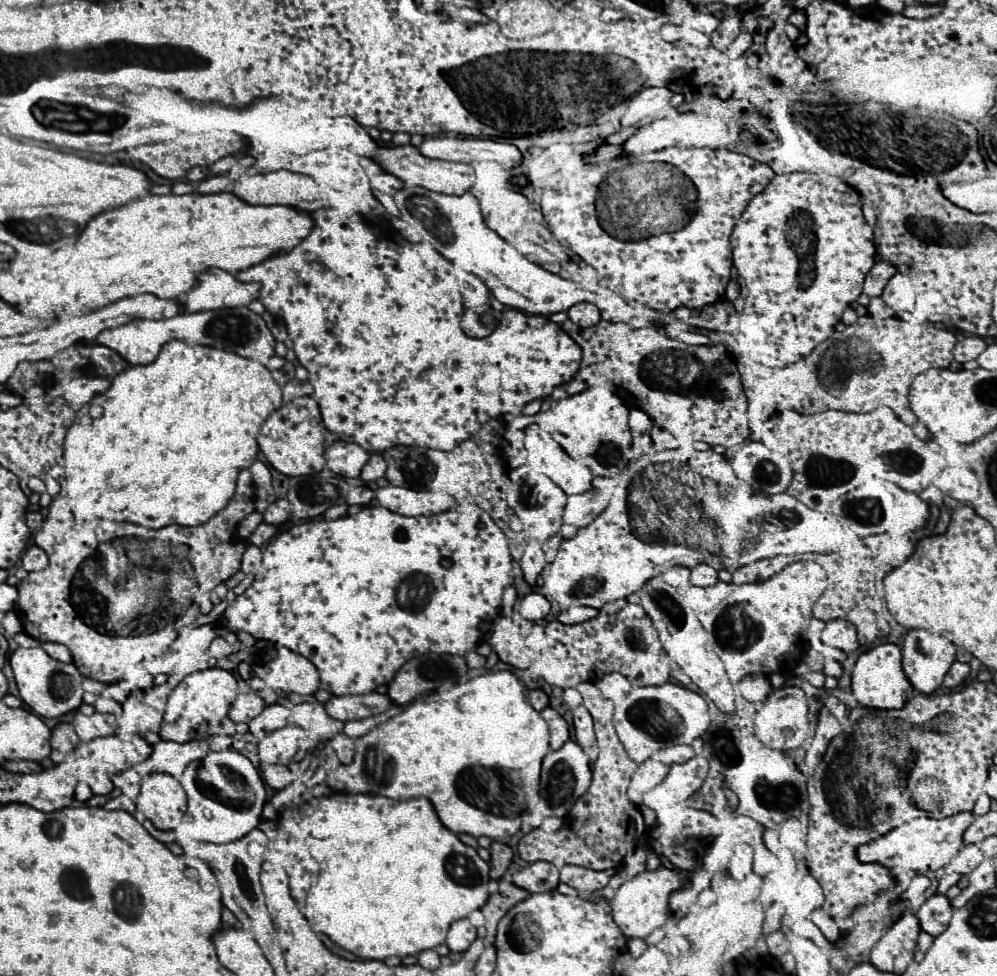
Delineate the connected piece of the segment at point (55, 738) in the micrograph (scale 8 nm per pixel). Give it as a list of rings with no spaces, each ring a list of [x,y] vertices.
[[[60,723],[60,725],[56,725],[52,729],[50,743],[52,743],[52,749],[56,749],[56,751],[60,751],[64,755],[70,755],[72,749],[80,743],[80,739],[78,739],[72,723]]]

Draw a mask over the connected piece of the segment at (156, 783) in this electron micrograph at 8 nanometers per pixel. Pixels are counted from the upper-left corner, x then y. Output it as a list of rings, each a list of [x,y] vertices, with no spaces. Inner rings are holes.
[[[150,773],[142,779],[138,809],[158,829],[172,831],[186,813],[186,793],[178,779],[168,773]]]

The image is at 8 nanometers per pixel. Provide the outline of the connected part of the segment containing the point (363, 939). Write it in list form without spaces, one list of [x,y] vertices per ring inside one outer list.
[[[334,793],[328,797],[318,797],[318,799],[310,799],[308,807],[290,807],[284,809],[280,813],[278,819],[278,839],[274,843],[270,843],[268,851],[266,851],[266,859],[272,861],[274,867],[280,867],[288,873],[288,881],[290,881],[290,893],[296,899],[302,915],[308,919],[310,927],[316,933],[324,933],[328,935],[336,945],[340,945],[342,949],[354,953],[360,959],[388,959],[392,955],[396,957],[408,957],[408,955],[416,955],[424,949],[436,949],[438,945],[442,945],[446,941],[446,931],[448,927],[462,919],[468,917],[474,909],[480,909],[486,899],[488,899],[488,871],[490,865],[476,853],[474,847],[464,845],[450,829],[446,829],[432,803],[426,797],[416,797],[416,799],[406,799],[406,801],[394,801],[390,797],[382,797],[382,795],[350,795],[350,793]]]

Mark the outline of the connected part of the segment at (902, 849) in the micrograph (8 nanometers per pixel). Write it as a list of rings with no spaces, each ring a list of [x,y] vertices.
[[[964,811],[944,819],[932,819],[932,817],[912,819],[906,825],[858,847],[858,859],[862,859],[862,863],[882,863],[884,867],[902,867],[918,873],[936,871],[948,865],[960,851],[962,833],[972,823],[972,819],[974,819],[972,811]]]

